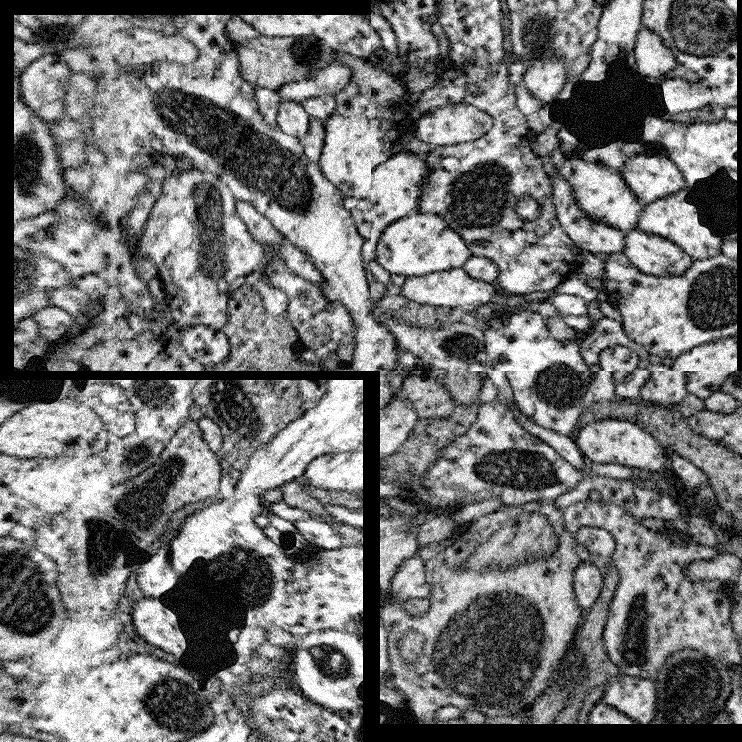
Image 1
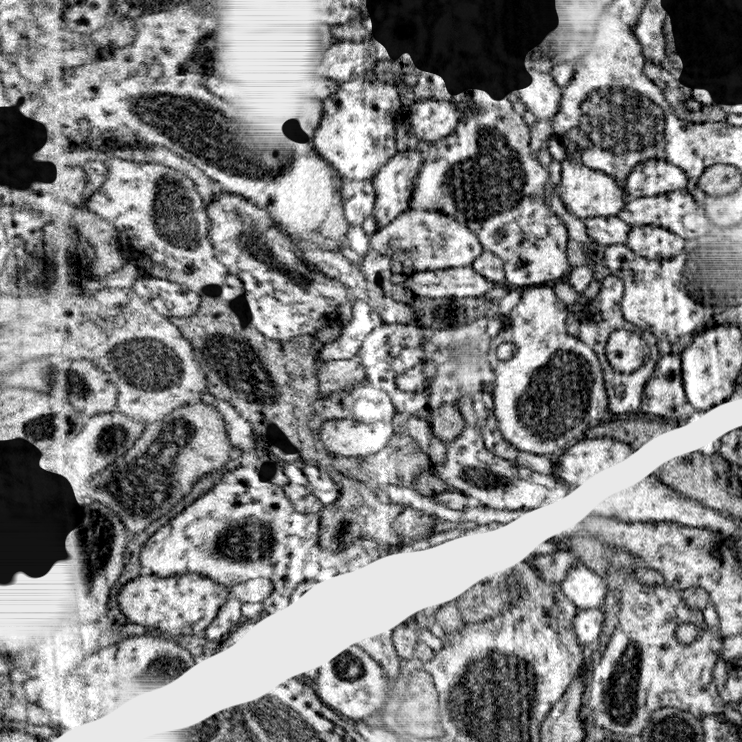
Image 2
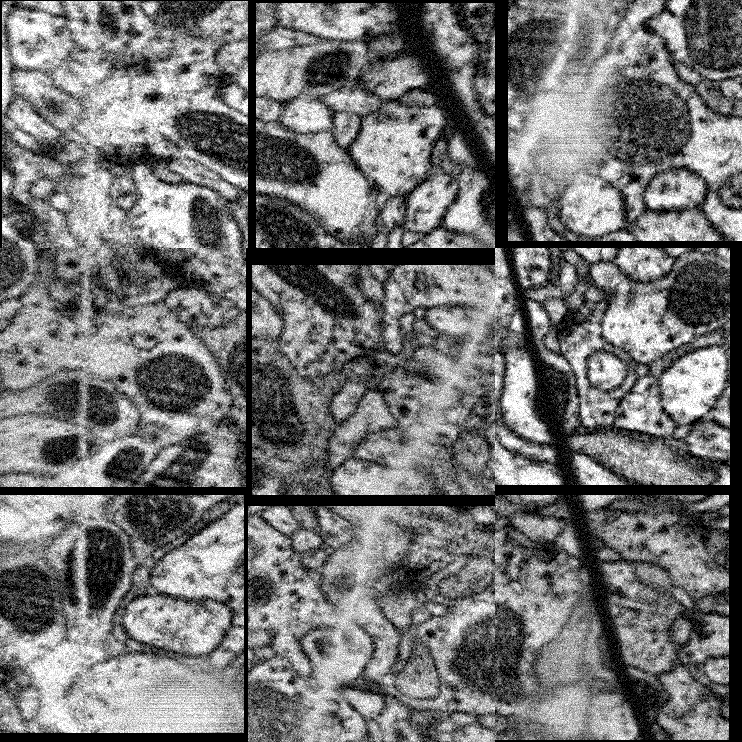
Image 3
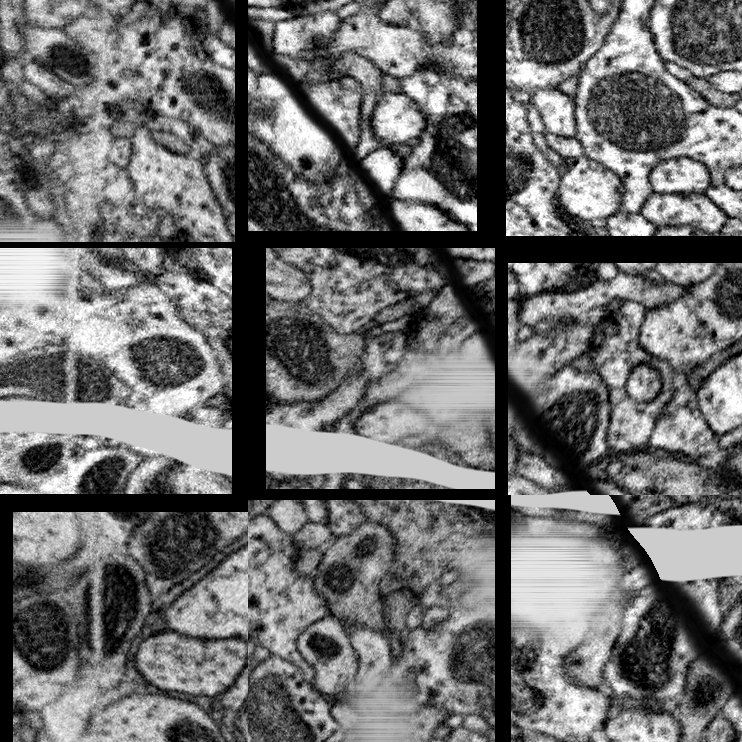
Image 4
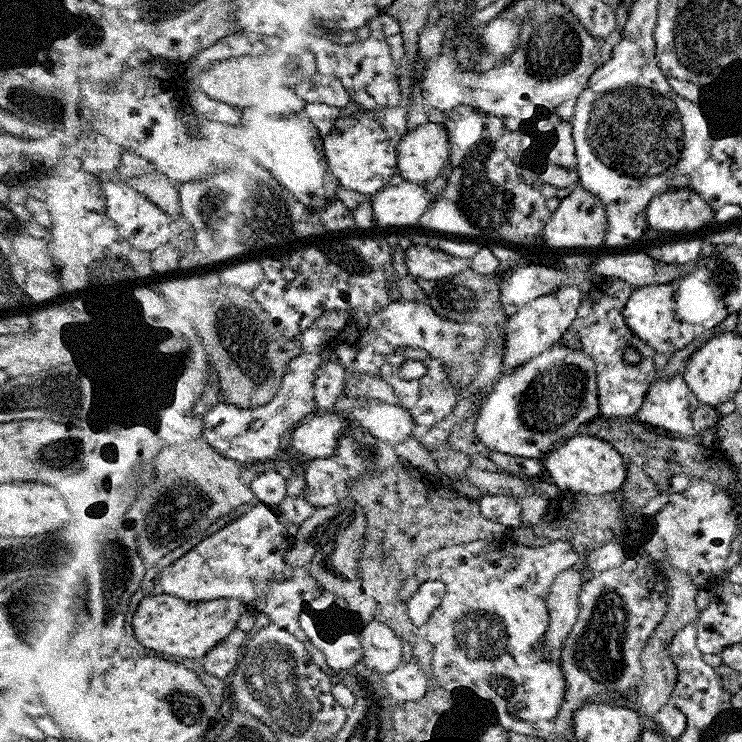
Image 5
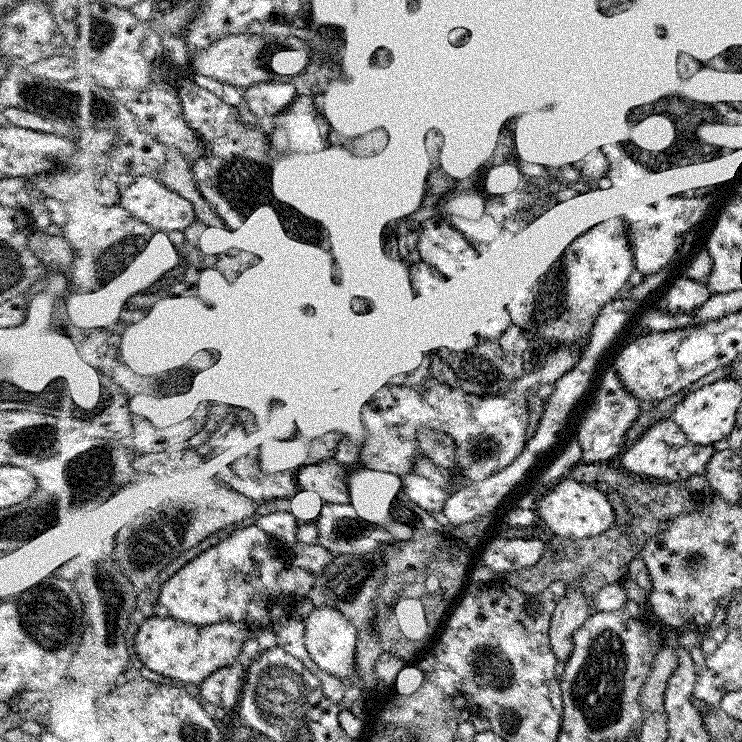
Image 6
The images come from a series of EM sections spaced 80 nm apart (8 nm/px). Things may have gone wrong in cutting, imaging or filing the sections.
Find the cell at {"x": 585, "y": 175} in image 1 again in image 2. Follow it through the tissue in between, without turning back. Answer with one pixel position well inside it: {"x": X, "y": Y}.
{"x": 588, "y": 193}

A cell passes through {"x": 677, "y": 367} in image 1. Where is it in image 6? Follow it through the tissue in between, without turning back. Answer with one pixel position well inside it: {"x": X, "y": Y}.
{"x": 707, "y": 414}

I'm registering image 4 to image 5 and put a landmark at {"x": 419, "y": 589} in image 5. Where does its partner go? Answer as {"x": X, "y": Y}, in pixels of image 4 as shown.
{"x": 431, "y": 613}

